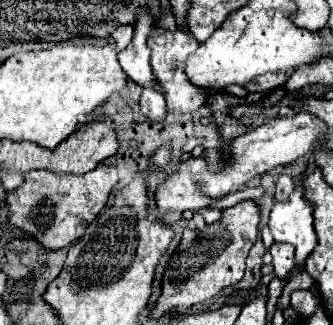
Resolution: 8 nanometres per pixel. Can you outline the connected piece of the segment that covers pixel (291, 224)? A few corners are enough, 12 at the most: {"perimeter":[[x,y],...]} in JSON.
{"perimeter":[[304,174],[288,202],[276,202],[268,228],[296,248],[296,266],[316,246]]}

